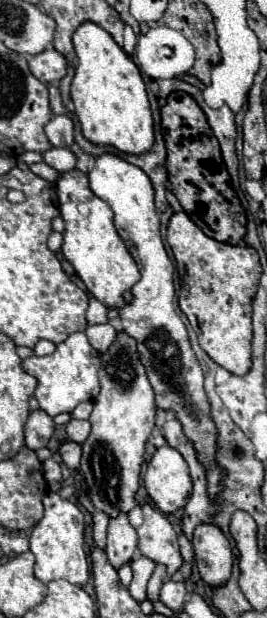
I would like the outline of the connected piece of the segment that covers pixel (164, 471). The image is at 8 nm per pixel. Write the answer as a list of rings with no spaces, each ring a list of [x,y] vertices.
[[[168,445],[156,449],[146,467],[144,487],[160,511],[174,513],[182,509],[192,491],[184,457]]]

